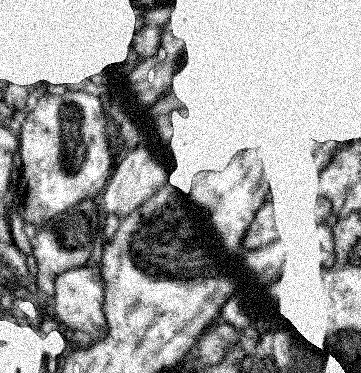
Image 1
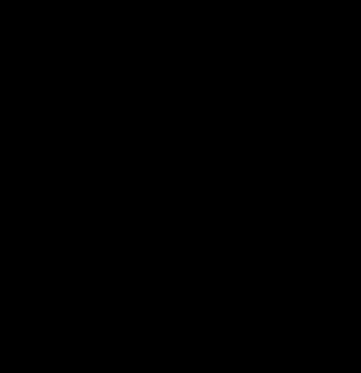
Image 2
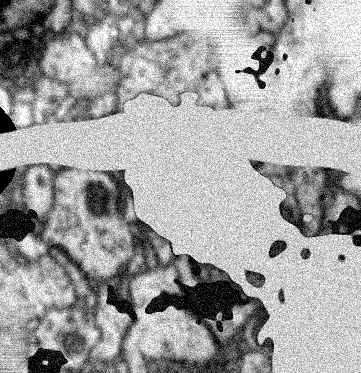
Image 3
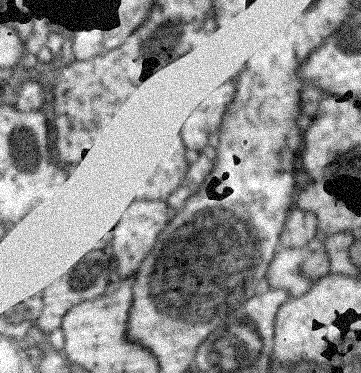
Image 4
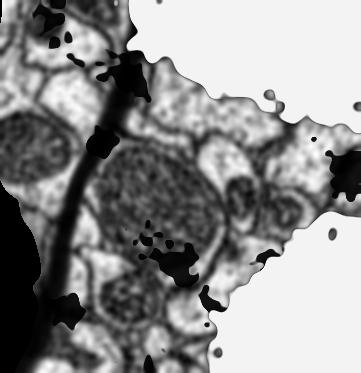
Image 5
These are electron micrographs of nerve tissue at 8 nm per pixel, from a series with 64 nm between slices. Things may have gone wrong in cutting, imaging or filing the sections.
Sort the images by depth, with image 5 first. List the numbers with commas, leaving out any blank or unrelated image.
5, 3, 4, 1

